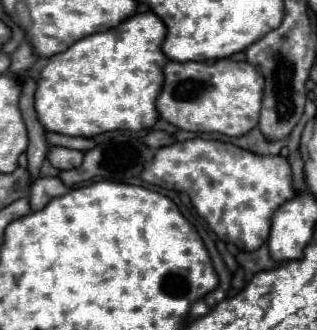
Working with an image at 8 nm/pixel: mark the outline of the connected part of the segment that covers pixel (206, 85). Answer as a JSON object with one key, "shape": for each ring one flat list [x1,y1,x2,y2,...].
{"shape":[[218,59,212,65,196,61,168,61,164,65,164,77,166,81,162,93,156,99,156,109,160,117,178,129,242,137,258,125,264,77,252,63,234,59]]}

